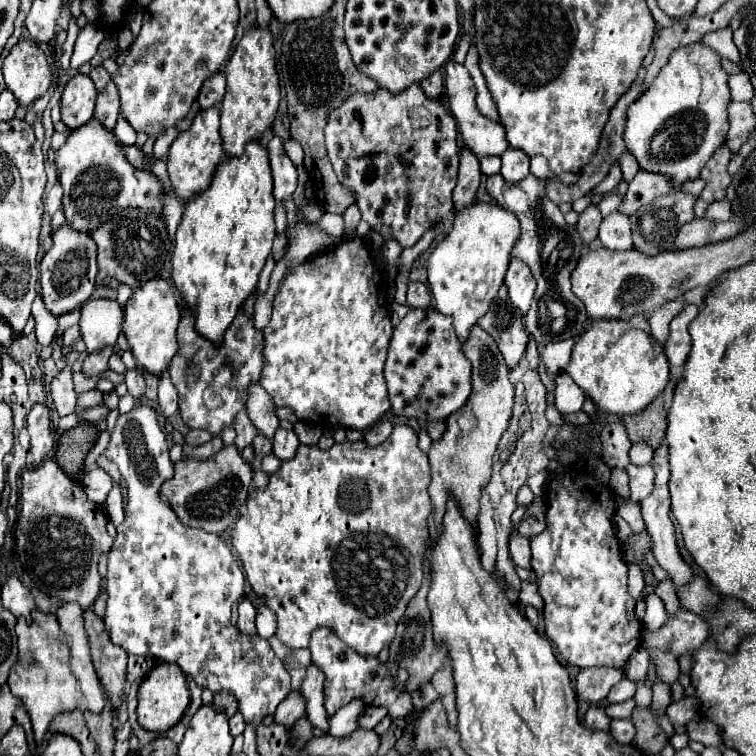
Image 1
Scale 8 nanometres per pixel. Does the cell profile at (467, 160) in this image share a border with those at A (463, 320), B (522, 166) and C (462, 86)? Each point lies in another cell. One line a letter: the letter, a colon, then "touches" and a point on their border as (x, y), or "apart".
A: touches (466, 207)
B: apart
C: touches (471, 152)

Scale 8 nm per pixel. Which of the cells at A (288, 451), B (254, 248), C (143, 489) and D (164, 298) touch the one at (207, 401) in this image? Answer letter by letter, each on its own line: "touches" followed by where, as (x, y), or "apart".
A: apart
B: touches (205, 337)
C: apart
D: touches (176, 339)

